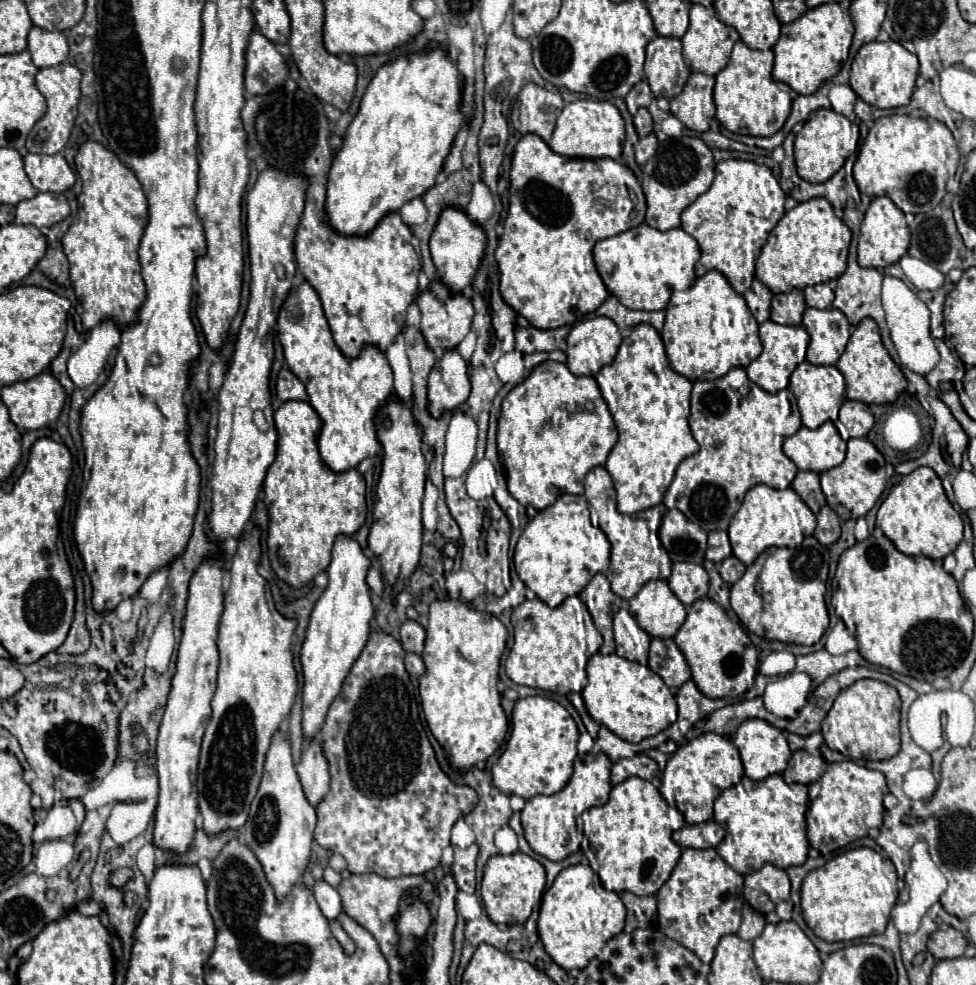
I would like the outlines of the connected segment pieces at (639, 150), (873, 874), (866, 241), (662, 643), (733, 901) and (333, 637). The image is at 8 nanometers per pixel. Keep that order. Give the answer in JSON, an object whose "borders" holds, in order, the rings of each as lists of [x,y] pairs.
{"borders":[[[[648,134],[646,138],[640,138],[638,146],[634,146],[634,150],[636,150],[636,162],[642,166],[648,158],[652,158],[656,154],[656,148],[658,148],[656,134]]],[[[854,848],[806,874],[802,882],[802,910],[806,924],[826,942],[854,940],[882,934],[898,898],[896,868],[870,848]]],[[[886,196],[874,198],[864,214],[860,228],[858,264],[864,268],[886,268],[898,262],[908,252],[908,244],[910,244],[910,228],[906,224],[904,214],[894,206],[894,202],[890,202],[890,198]]],[[[652,638],[648,666],[670,688],[680,688],[690,680],[690,668],[672,638]]],[[[686,848],[670,874],[670,880],[658,890],[658,928],[692,950],[702,962],[710,964],[718,940],[726,934],[736,934],[742,922],[744,876],[734,872],[714,848]]],[[[340,534],[332,548],[332,562],[328,566],[328,586],[320,600],[316,602],[310,624],[306,630],[306,640],[302,644],[300,662],[304,674],[304,738],[314,738],[326,718],[328,706],[340,694],[342,682],[350,672],[350,666],[356,662],[358,654],[368,642],[370,636],[370,620],[374,618],[374,606],[370,600],[370,588],[366,584],[366,574],[372,566],[372,558],[368,558],[362,546],[354,536]]]]}

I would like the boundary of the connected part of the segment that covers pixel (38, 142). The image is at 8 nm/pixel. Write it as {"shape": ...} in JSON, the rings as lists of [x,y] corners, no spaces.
{"shape":[[[62,62],[58,66],[52,68],[42,68],[36,74],[36,86],[42,92],[42,96],[48,102],[48,110],[46,114],[36,122],[36,126],[32,128],[32,132],[28,134],[28,142],[26,148],[28,152],[36,152],[36,154],[56,154],[60,152],[68,138],[70,138],[70,130],[74,126],[74,118],[76,118],[76,106],[78,106],[78,98],[80,98],[80,70],[76,66],[72,66],[70,62]]]}

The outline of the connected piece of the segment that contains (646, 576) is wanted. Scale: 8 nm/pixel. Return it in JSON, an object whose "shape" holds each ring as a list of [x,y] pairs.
{"shape":[[[604,466],[590,470],[584,486],[586,486],[584,498],[588,502],[591,523],[593,526],[602,528],[612,544],[612,556],[610,556],[610,566],[606,570],[606,576],[612,584],[614,594],[618,594],[624,600],[630,600],[648,580],[656,580],[656,578],[666,580],[672,570],[672,560],[668,558],[660,542],[658,531],[668,508],[664,504],[658,504],[654,508],[636,512],[636,514],[620,514],[616,510],[614,484]]]}

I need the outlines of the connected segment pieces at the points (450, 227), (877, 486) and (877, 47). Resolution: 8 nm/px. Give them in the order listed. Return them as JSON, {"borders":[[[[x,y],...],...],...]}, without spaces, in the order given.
{"borders":[[[[446,206],[440,212],[440,218],[430,236],[430,252],[432,252],[432,260],[440,272],[442,282],[452,292],[462,292],[466,284],[472,282],[474,272],[482,260],[484,248],[486,248],[486,234],[482,226],[476,224],[466,212],[458,210],[456,206]]],[[[850,438],[846,460],[840,466],[834,466],[820,474],[822,478],[822,492],[828,500],[828,506],[844,520],[866,516],[866,512],[878,502],[886,488],[886,472],[884,472],[884,458],[876,450],[876,446],[866,438]]],[[[874,40],[858,50],[850,70],[850,88],[870,106],[898,108],[898,106],[908,106],[916,78],[918,78],[916,54],[910,54],[904,46],[900,46],[894,40],[888,42]]]]}

